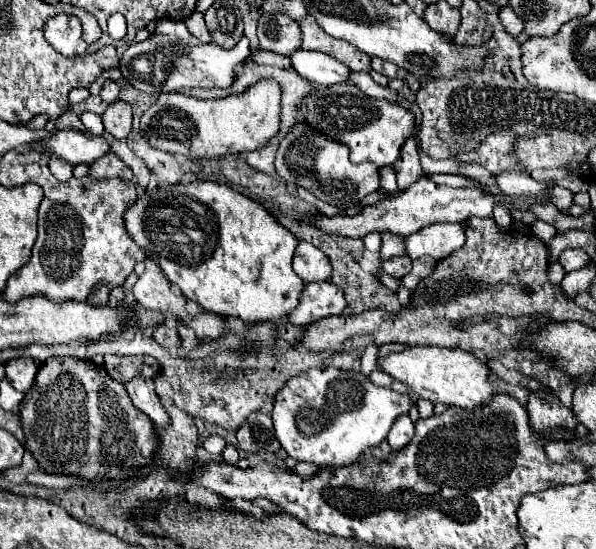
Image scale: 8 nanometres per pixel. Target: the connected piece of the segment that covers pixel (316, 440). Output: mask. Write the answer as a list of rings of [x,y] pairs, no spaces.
[[[333,366],[327,368],[311,368],[299,376],[293,376],[287,380],[287,384],[277,392],[275,406],[273,406],[273,426],[277,440],[281,442],[283,450],[297,458],[299,462],[315,462],[317,466],[349,466],[353,460],[357,460],[367,448],[377,446],[383,438],[387,438],[387,432],[397,416],[409,414],[409,410],[415,406],[415,400],[407,394],[399,394],[391,388],[379,388],[373,382],[369,382],[367,376],[361,372],[349,372],[339,370]]]

